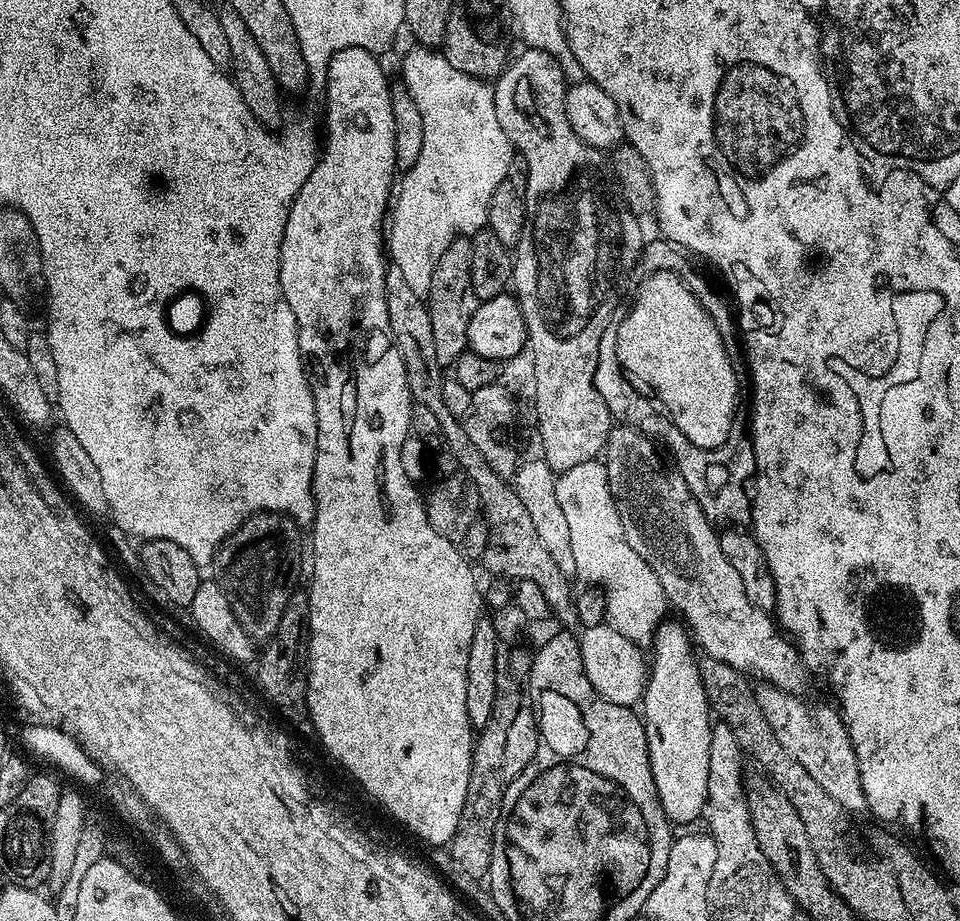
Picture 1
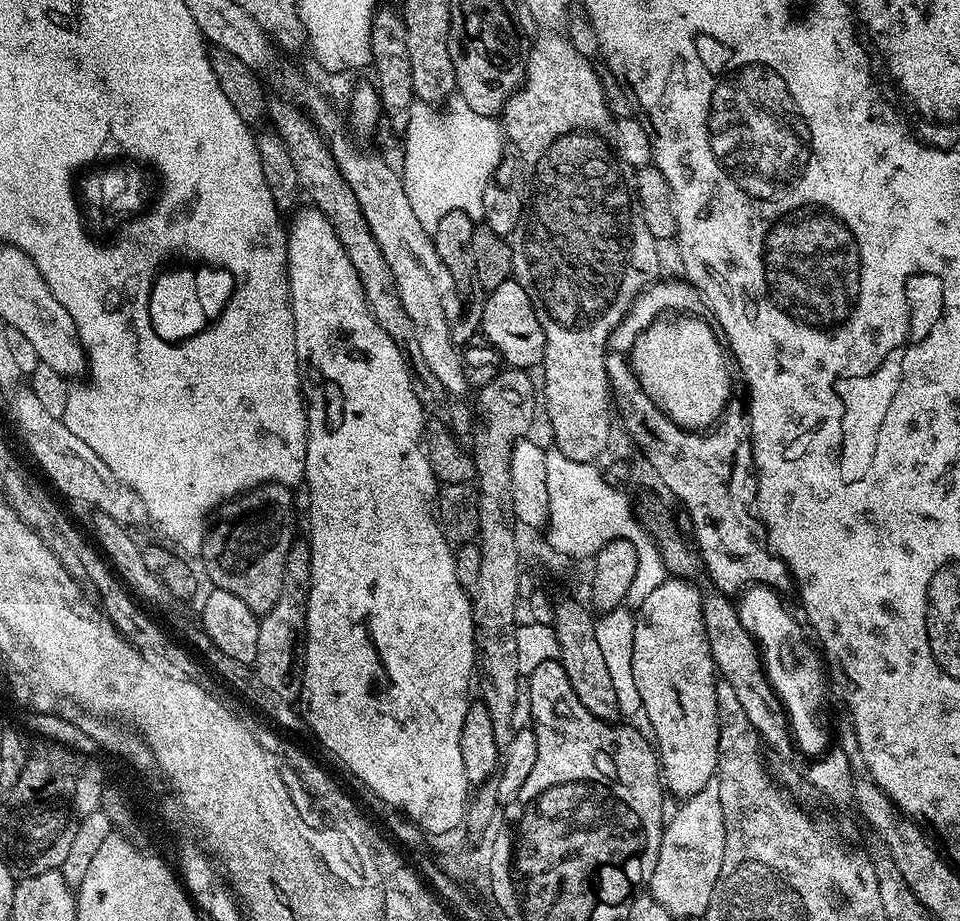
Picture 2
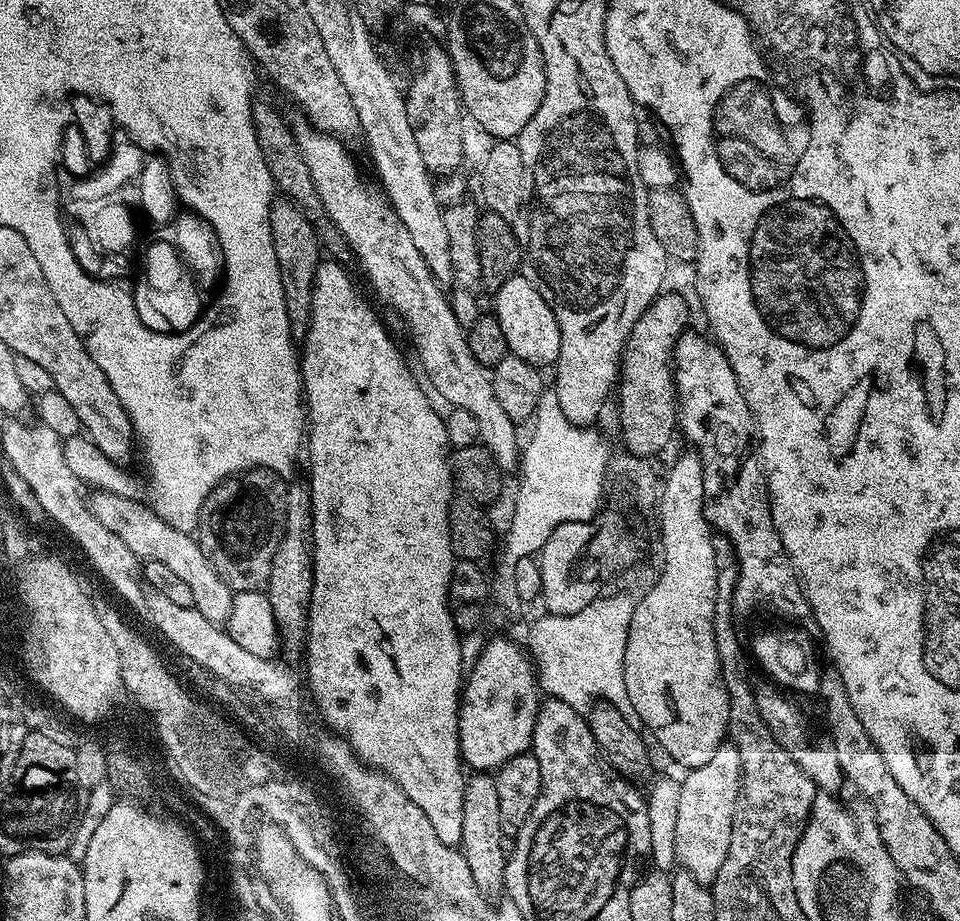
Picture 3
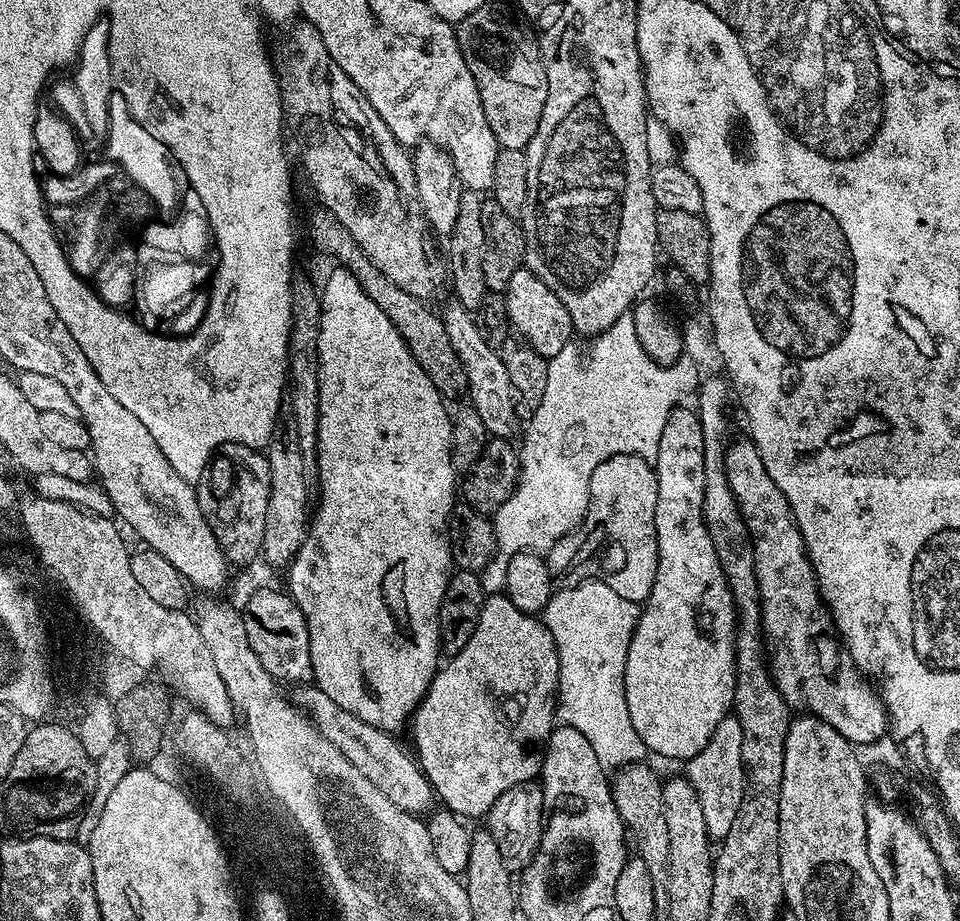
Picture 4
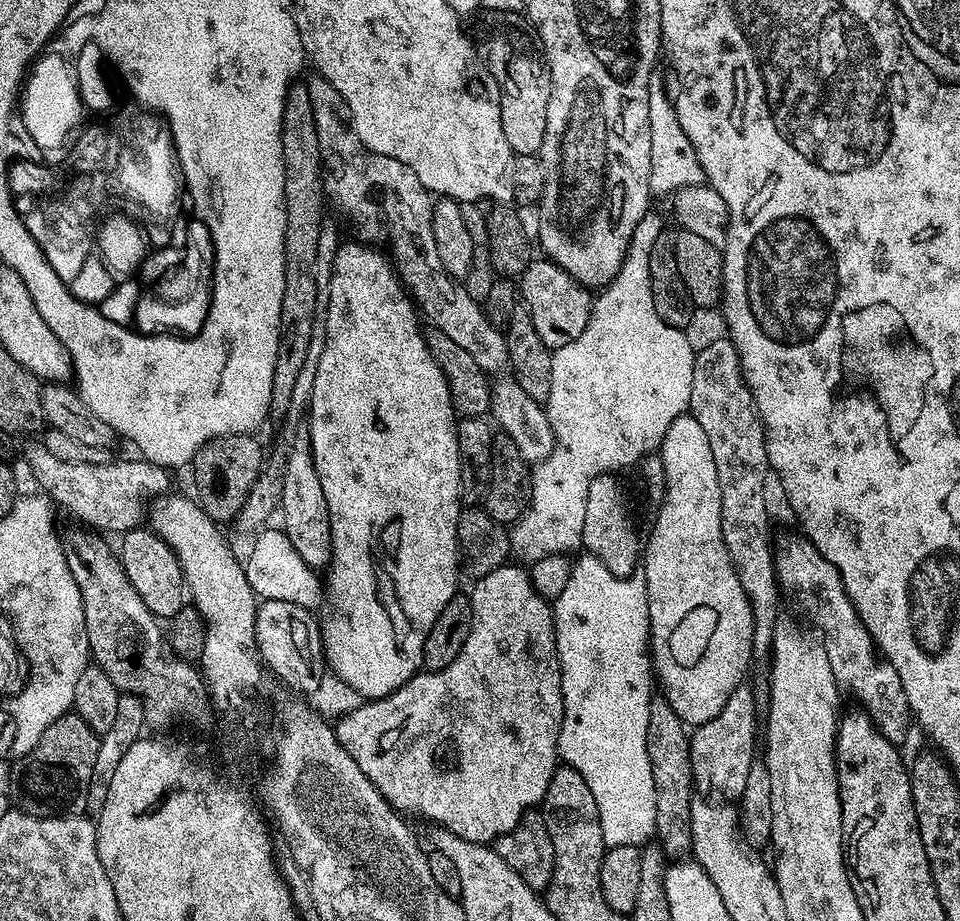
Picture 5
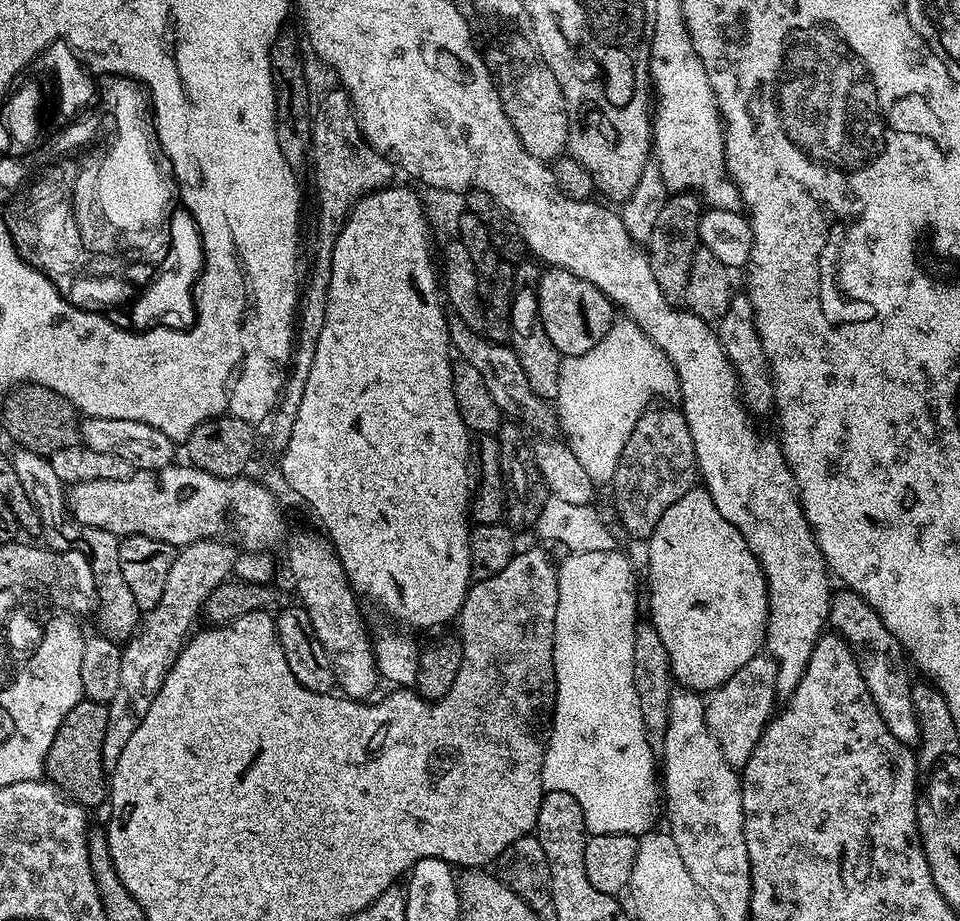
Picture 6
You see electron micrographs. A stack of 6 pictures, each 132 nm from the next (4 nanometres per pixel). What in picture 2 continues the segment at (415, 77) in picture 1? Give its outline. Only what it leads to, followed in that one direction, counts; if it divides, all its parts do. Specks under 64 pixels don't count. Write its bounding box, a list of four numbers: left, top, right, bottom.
[402,98,506,234]

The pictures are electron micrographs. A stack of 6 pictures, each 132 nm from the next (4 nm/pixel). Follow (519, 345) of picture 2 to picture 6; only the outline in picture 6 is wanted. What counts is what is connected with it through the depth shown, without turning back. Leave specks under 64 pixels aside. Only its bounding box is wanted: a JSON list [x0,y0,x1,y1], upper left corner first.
[534,266,614,357]

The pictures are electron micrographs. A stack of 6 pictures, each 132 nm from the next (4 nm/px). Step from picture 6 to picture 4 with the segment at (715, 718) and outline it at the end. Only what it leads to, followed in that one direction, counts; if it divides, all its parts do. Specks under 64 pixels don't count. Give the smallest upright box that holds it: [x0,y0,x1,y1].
[686,714,746,842]

